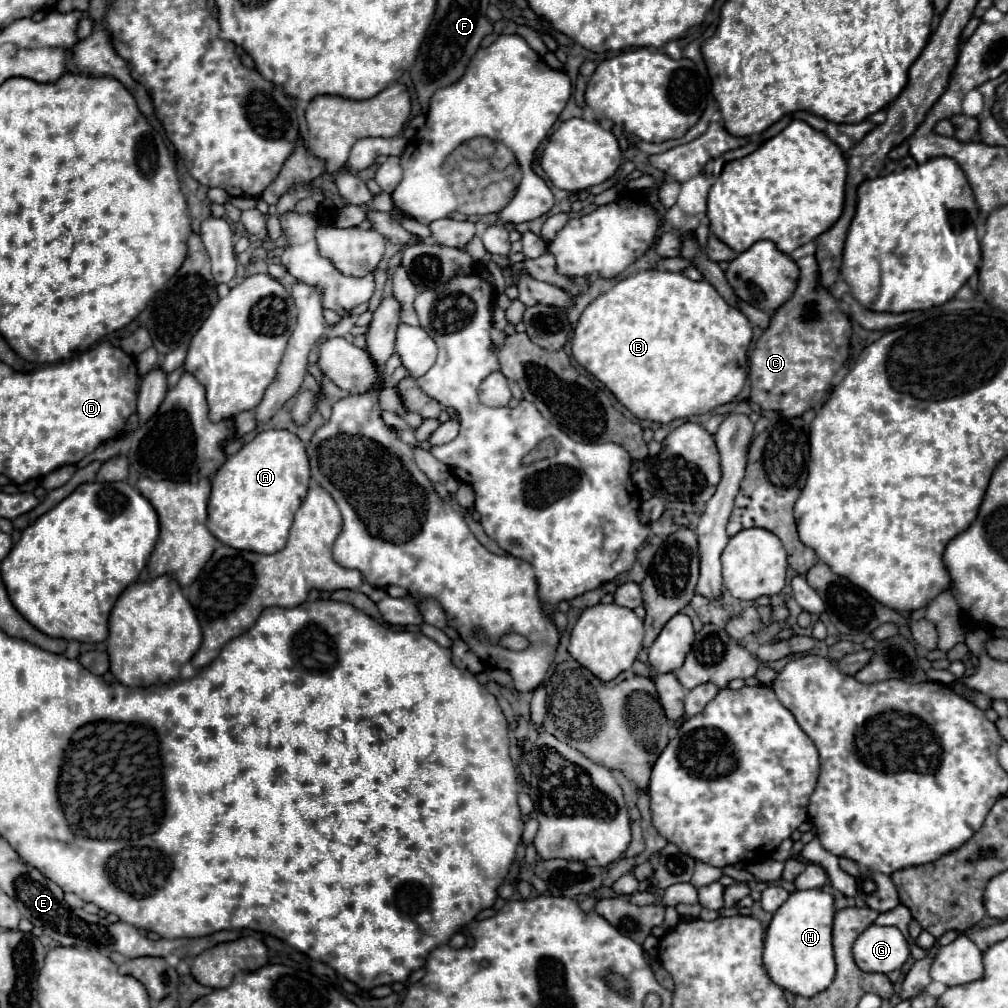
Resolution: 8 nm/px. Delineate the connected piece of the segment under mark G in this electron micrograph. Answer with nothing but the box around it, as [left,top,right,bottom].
[854,923,910,973]

